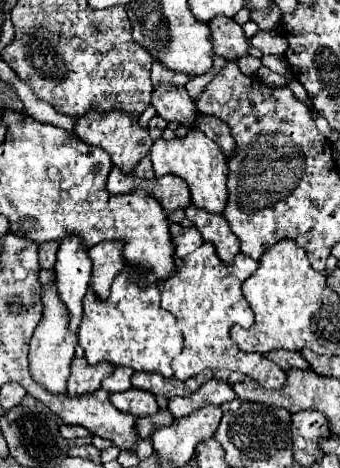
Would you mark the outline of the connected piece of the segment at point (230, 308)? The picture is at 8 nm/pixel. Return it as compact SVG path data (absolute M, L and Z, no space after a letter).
M205 242L201 248L197 248L197 252L179 262L177 274L169 278L163 288L162 282L153 283L159 286L161 292L161 308L173 314L177 320L177 330L185 338L183 352L173 360L177 380L189 380L203 370L227 368L247 374L267 390L283 388L287 374L275 362L267 360L263 354L247 354L231 340L233 326L253 324L253 312L243 298L241 284L257 270L257 266L259 262L245 254L237 254L231 266L223 266L215 254L215 248Z

